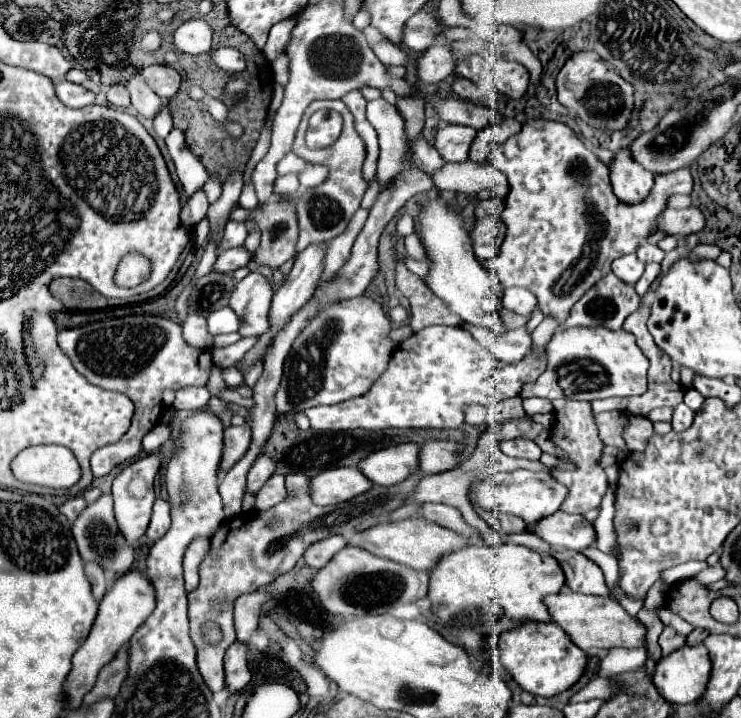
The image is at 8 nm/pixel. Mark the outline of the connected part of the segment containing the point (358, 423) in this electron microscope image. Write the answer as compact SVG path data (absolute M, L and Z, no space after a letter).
M428 326L422 332L412 334L406 342L398 344L393 352L392 360L384 374L372 384L372 388L358 398L350 398L346 402L334 404L334 406L316 406L308 408L304 414L310 418L310 426L314 430L356 430L356 428L368 428L368 430L384 430L384 428L458 428L464 422L462 406L464 404L496 404L504 398L518 396L522 390L522 384L536 380L546 368L546 358L536 360L532 358L532 352L516 362L500 362L494 360L490 350L482 348L470 332L464 328L452 328L452 326Z

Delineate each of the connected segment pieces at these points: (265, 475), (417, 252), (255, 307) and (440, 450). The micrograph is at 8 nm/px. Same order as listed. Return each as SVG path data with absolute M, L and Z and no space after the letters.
M260 454L260 456L256 458L256 464L252 464L252 468L250 468L250 472L248 472L246 492L248 492L248 494L256 494L256 492L266 484L266 480L274 474L274 468L276 468L276 466L274 466L272 458Z
M415 232L404 238L404 246L407 256L415 260L428 260L422 241Z
M250 272L240 280L230 296L230 308L240 316L242 336L260 336L268 330L268 308L272 304L274 290L266 276Z
M432 440L428 444L420 446L418 454L418 466L422 472L428 474L438 474L450 470L458 462L458 446L454 442L444 442L444 440Z

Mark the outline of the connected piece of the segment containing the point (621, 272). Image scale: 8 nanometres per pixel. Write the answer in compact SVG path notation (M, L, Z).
M628 254L612 262L612 272L628 284L636 284L636 280L644 274L644 262L640 262L636 254Z

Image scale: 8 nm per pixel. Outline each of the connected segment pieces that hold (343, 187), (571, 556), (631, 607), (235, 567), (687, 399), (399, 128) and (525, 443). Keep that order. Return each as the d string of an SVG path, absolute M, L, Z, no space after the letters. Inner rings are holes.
M314 100L306 112L304 112L304 118L298 126L298 132L296 132L296 140L294 140L294 146L292 150L304 158L306 162L312 162L312 164L322 164L328 168L328 178L314 186L314 188L308 188L306 192L302 192L296 200L296 218L298 218L298 228L300 228L300 236L298 236L298 252L304 250L308 244L312 242L320 242L320 240L330 240L338 234L344 232L344 228L348 226L348 220L354 216L354 212L360 208L360 202L362 202L362 196L364 192L368 190L368 182L364 180L362 176L362 164L366 160L366 146L362 142L362 138L358 136L358 132L354 130L354 120L352 120L352 114L350 110L344 106L342 100ZM316 110L336 110L342 114L344 118L344 128L342 128L342 136L334 142L334 146L330 148L324 148L322 152L312 152L306 148L304 144L304 134L306 134L306 128L308 128L308 118L310 114L314 114Z
M552 552L554 558L560 562L564 574L566 574L566 588L582 594L594 594L594 596L608 596L604 574L602 570L582 552Z
M616 584L616 600L620 602L620 606L632 616L632 618L636 618L636 614L638 614L638 610L642 608L642 600L632 600L632 598L626 598L624 596L624 592L618 588L618 584Z
M414 472L410 478L406 478L402 484L396 484L394 488L382 488L372 486L368 492L338 504L338 506L326 506L320 508L310 500L310 492L304 486L304 476L300 474L288 474L286 476L286 490L288 498L280 504L272 506L266 512L248 512L232 518L228 526L220 524L216 534L210 538L210 552L200 564L200 586L188 594L188 618L190 618L190 636L196 646L196 662L200 668L200 674L208 688L212 692L220 692L224 688L224 668L222 658L228 646L236 640L234 626L232 626L232 604L240 594L254 592L262 588L264 584L270 584L276 576L288 572L294 568L294 564L304 554L306 546L332 536L348 536L356 530L366 518L372 516L384 516L388 518L394 510L406 504L406 500L414 494L420 472ZM206 620L214 620L222 628L222 642L216 646L208 646L202 640L200 626Z
M694 388L692 390L686 390L686 394L684 394L684 404L688 406L688 408L692 408L694 412L702 406L702 402L704 402L704 396L700 396L700 392L696 392Z
M384 98L368 102L368 122L378 132L380 158L378 158L378 180L380 186L390 182L404 166L406 154L406 134L400 112L388 104Z
M514 438L514 440L500 442L500 448L506 456L514 456L514 458L540 460L540 456L542 456L542 450L528 438Z

